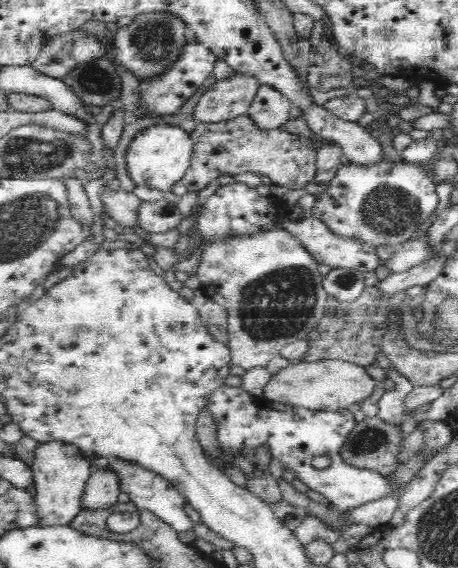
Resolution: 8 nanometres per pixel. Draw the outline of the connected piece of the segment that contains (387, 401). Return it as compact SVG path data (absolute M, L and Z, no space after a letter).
M379 357L377 359L377 368L380 368L380 375L383 377L388 377L395 383L395 390L389 393L385 393L379 397L379 412L378 417L383 422L393 426L395 428L400 428L400 425L404 423L405 412L403 408L403 397L411 391L411 387L414 387L412 383L409 383L408 379L397 375L393 369L389 369L389 363L385 357Z

